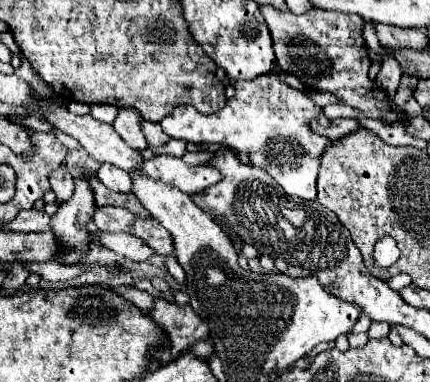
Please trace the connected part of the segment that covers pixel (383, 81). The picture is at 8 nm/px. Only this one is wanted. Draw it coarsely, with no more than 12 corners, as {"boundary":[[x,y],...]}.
{"boundary":[[383,50],[383,64],[375,82],[393,102],[403,72]]}

